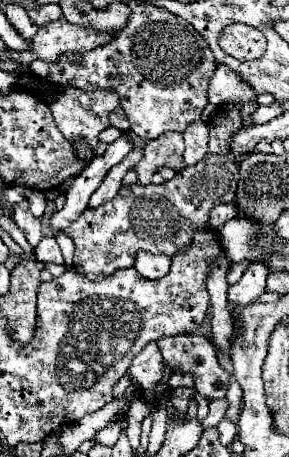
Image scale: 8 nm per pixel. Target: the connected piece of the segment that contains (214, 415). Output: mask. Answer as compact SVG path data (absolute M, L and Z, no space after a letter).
M213 400L213 402L209 402L209 414L207 414L207 418L203 420L203 428L217 426L217 424L221 422L221 418L225 416L227 406L229 406L227 400Z

